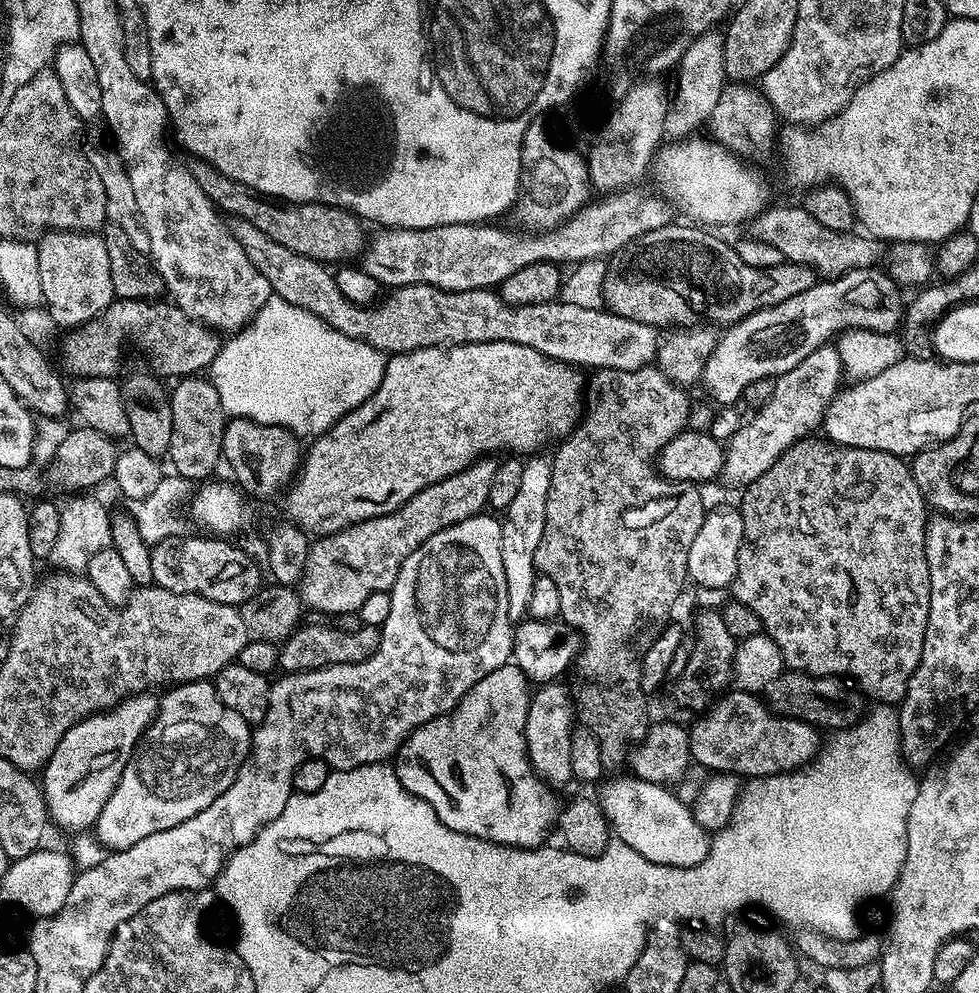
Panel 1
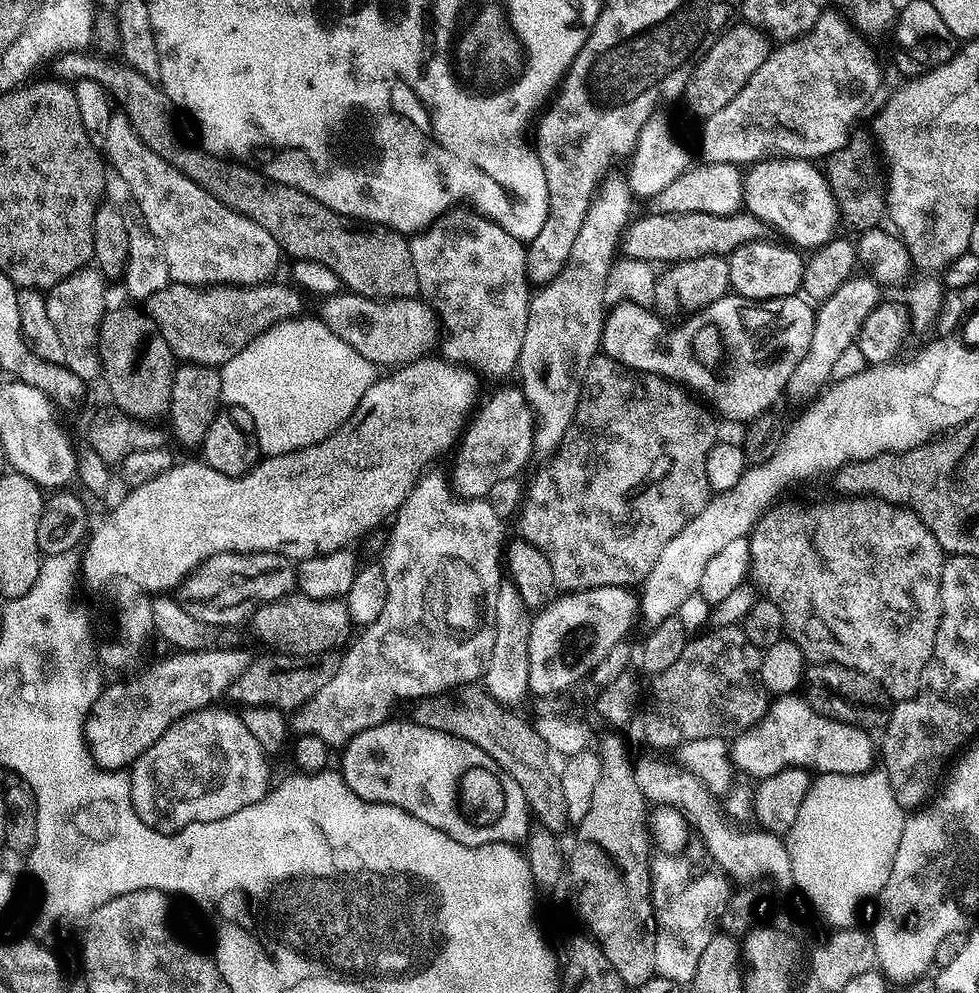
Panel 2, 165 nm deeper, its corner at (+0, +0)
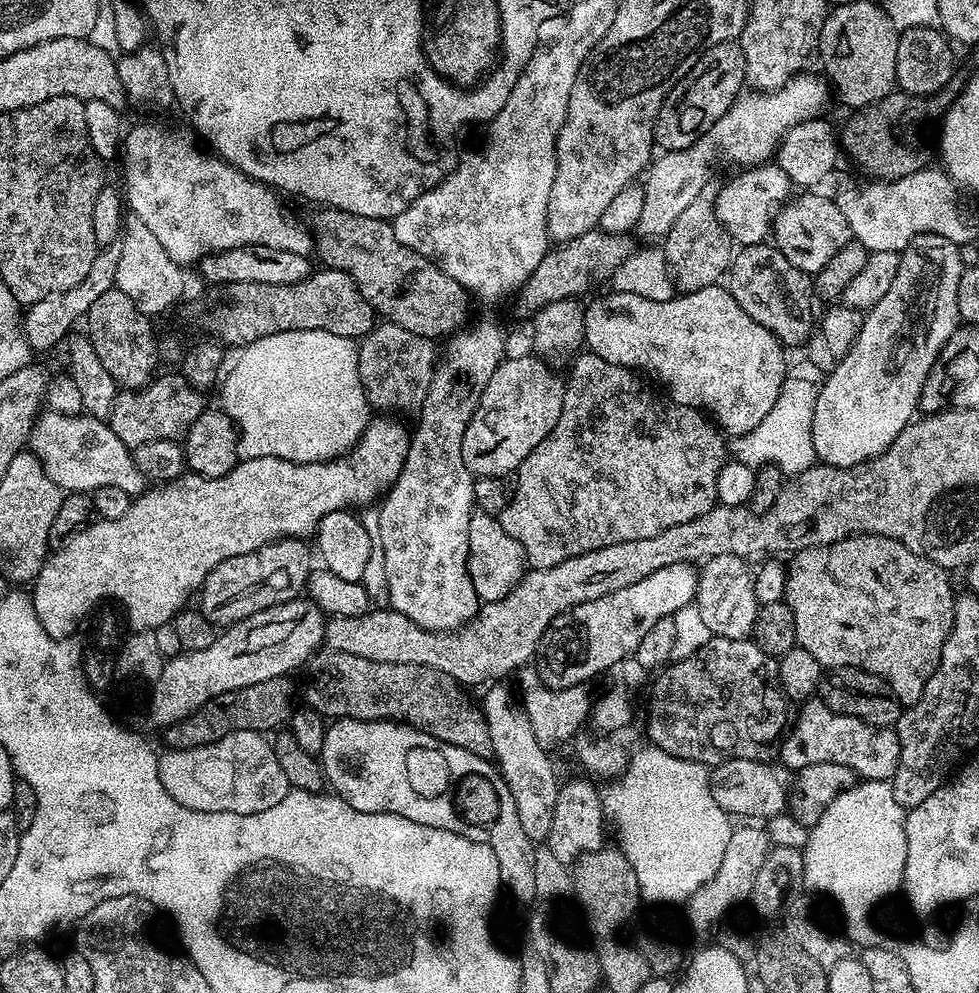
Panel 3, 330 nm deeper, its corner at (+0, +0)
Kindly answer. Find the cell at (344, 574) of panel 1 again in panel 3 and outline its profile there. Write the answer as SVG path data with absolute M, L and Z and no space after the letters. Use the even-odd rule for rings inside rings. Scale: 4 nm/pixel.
M535 354L506 358L494 370L494 378L486 382L466 434L462 434L462 462L466 462L473 477L511 477L534 446L558 426L566 384L548 364L547 359Z

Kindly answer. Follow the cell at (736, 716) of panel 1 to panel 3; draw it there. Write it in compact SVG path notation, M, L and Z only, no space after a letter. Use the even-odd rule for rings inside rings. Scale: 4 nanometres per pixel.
M819 698L803 701L799 708L800 713L797 716L795 713L794 723L787 729L778 748L779 763L783 764L785 768L799 770L818 762L838 762L838 766L850 766L850 770L854 770L857 777L864 780L891 781L894 770L898 770L898 756L900 754L900 740L892 728L875 728L866 723L865 720L859 720L846 714L838 714L834 710L830 710L830 706L826 706Z

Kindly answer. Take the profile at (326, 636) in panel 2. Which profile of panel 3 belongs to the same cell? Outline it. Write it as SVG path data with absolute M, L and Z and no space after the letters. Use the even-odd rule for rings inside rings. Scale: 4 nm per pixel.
M720 504L706 514L694 518L690 522L682 522L678 526L670 526L670 530L662 530L654 538L638 538L634 542L618 542L614 546L599 548L586 554L578 554L566 558L558 566L549 568L532 568L512 592L498 601L481 603L480 611L473 620L454 628L451 632L431 632L418 626L406 618L401 612L385 610L375 612L369 610L363 616L334 616L326 624L326 644L333 652L354 654L358 658L370 658L374 662L390 662L391 664L407 664L417 669L432 668L444 676L456 681L461 686L467 684L484 684L500 682L520 670L529 663L528 660L537 655L540 640L546 630L564 612L569 612L582 602L590 602L594 598L602 598L614 590L622 590L626 586L634 586L634 582L642 582L642 578L650 578L654 570L662 570L662 566L674 566L689 562L705 562L716 555L738 555L750 558L755 552L764 552L767 548L776 548L780 544L780 524L771 520L771 515L756 515L748 506L735 508Z

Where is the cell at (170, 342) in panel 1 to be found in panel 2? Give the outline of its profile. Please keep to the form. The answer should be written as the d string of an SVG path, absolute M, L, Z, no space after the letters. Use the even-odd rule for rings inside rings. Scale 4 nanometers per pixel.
M170 282L143 301L142 308L156 323L161 338L169 344L177 361L223 366L253 338L271 327L273 322L301 315L301 293L295 287L287 288L284 284L276 283L247 286L225 284L203 288Z

